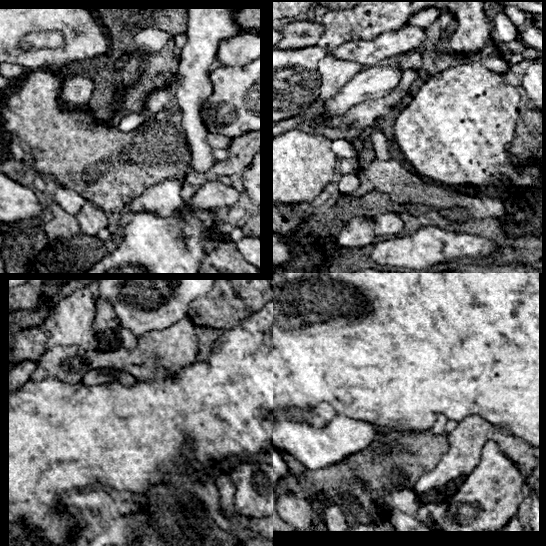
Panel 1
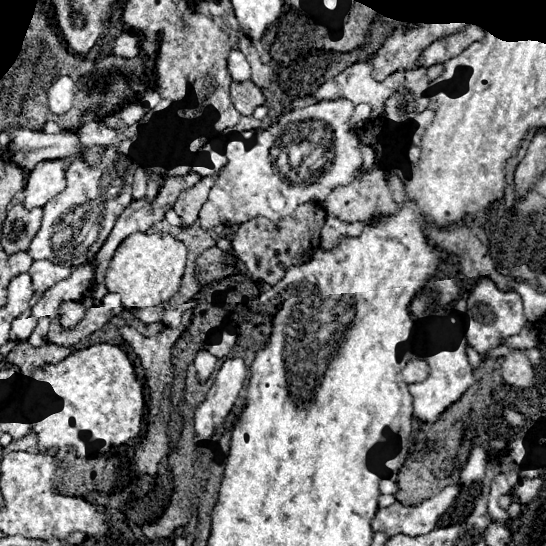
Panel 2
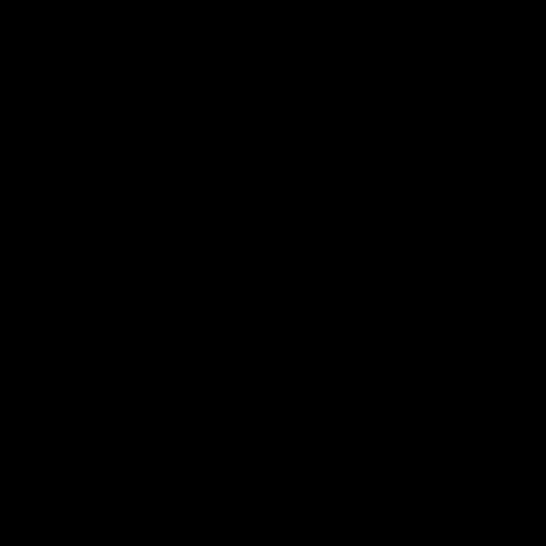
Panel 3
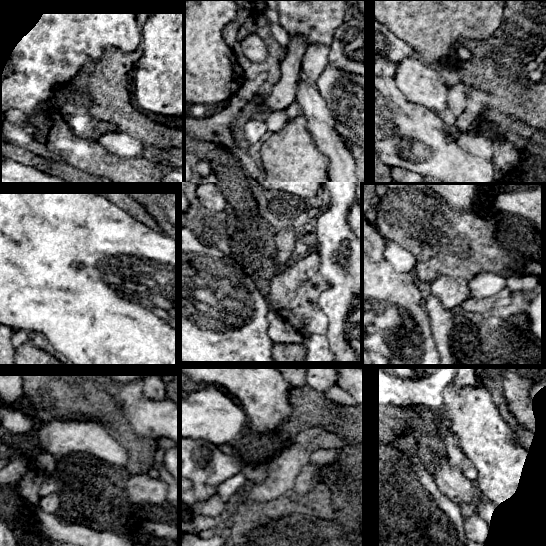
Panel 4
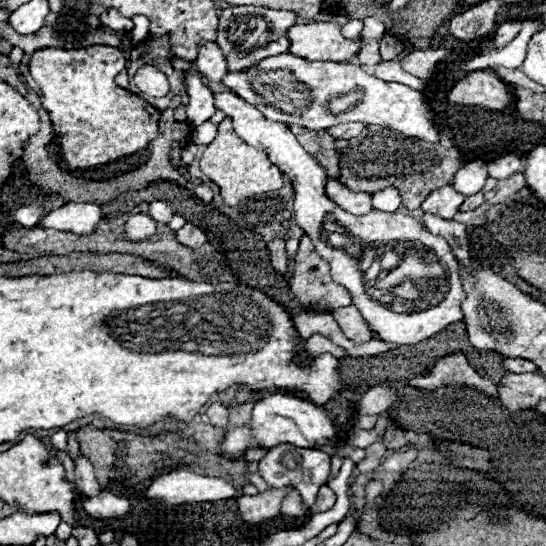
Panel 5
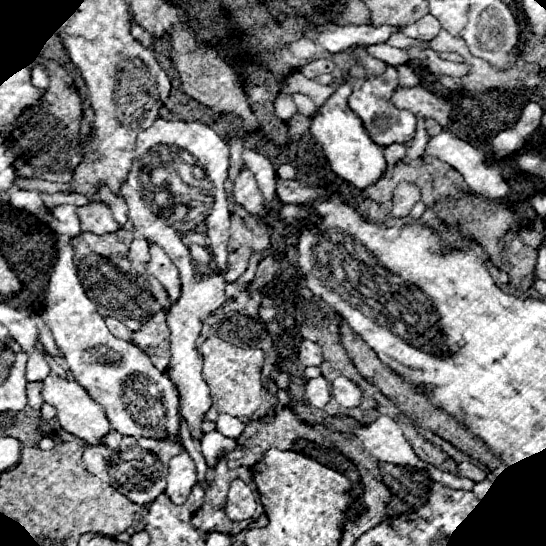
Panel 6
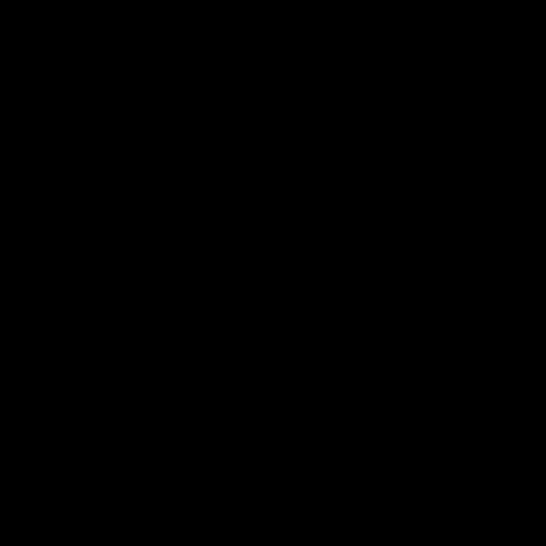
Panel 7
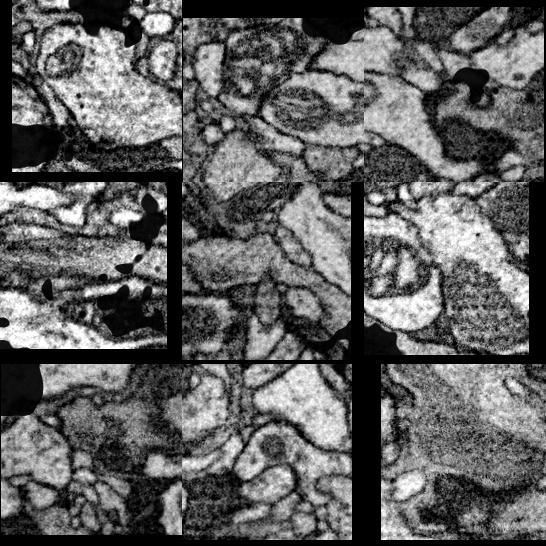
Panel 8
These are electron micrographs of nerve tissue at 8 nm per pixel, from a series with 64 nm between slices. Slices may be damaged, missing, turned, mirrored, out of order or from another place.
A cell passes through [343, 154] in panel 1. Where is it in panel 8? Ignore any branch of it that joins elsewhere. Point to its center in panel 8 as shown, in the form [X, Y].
[212, 134]

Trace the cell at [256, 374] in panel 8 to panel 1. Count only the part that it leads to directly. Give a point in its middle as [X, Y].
[206, 337]

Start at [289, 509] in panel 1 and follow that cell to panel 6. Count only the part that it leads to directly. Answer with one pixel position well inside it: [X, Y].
[421, 101]

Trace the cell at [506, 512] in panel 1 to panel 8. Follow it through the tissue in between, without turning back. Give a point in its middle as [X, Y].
[28, 448]

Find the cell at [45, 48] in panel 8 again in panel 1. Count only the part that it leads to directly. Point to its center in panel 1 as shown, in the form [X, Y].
[457, 130]

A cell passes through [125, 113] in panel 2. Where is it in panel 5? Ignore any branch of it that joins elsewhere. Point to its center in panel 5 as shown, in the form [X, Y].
[285, 89]

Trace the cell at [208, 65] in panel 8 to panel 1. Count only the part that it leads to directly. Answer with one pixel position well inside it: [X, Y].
[335, 75]

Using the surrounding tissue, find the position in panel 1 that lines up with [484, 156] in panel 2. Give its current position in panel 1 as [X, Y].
[97, 457]

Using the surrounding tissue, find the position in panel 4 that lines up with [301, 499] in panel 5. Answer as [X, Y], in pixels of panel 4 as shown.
[193, 492]

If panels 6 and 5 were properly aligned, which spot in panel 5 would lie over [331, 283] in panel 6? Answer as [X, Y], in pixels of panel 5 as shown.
[222, 303]

